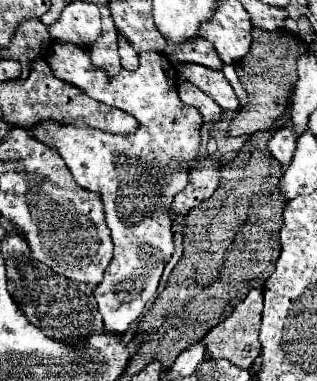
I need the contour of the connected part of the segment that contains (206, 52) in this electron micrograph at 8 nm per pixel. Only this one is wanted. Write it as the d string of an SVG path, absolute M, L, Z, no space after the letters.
M194 39L190 43L182 43L180 49L176 53L172 53L170 57L176 61L184 61L184 63L206 65L208 69L218 69L218 71L224 67L222 59L216 55L214 45L206 39Z

